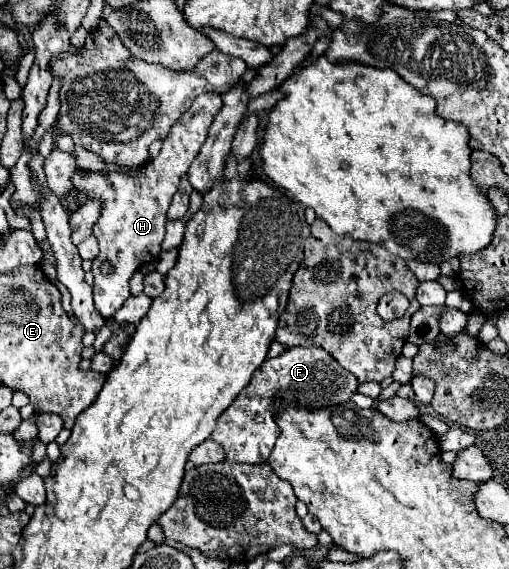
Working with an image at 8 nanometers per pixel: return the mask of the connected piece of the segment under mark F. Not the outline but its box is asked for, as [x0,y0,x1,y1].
[212,347,358,463]

